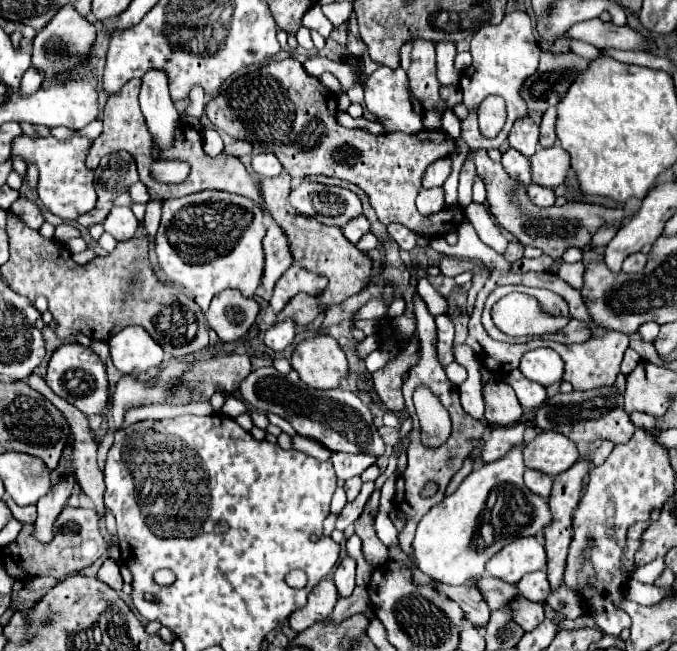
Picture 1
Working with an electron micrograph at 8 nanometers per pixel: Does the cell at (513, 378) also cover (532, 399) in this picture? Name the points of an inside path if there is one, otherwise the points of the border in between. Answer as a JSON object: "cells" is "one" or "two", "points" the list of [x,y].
{"cells":"one","points":[[515,385]]}

